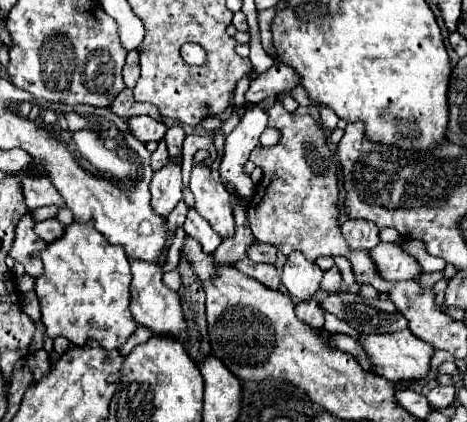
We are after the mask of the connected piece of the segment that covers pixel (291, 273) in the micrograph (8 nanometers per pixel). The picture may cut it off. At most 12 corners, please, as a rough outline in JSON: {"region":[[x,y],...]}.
{"region":[[300,251],[286,259],[282,283],[306,301],[320,289],[324,271]]}

